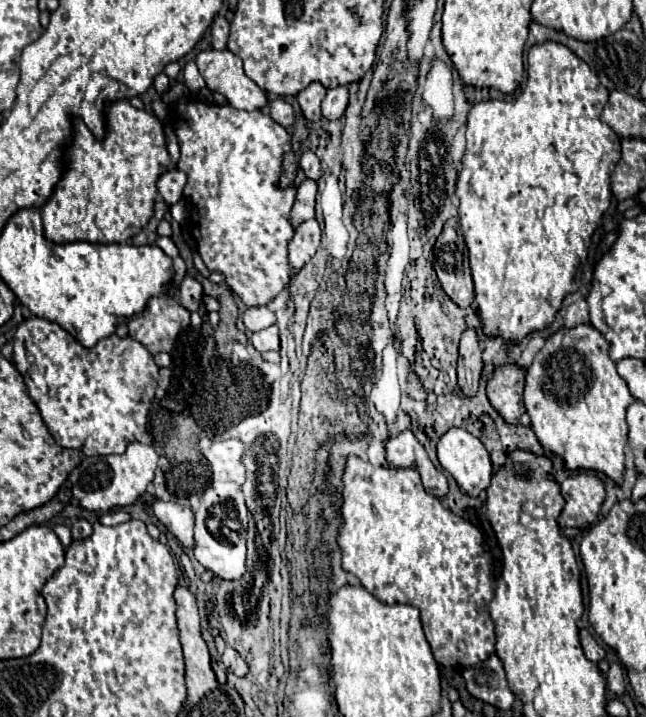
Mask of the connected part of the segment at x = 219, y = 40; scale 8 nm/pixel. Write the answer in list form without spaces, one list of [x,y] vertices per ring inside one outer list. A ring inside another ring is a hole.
[[[217,16],[211,28],[211,46],[215,50],[225,50],[227,48],[227,38],[229,38],[229,22],[223,16]]]

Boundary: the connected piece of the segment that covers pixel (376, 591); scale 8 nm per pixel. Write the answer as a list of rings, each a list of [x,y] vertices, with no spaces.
[[[349,456],[343,484],[341,514],[345,524],[337,538],[343,550],[343,568],[355,574],[379,602],[419,608],[423,630],[437,664],[463,670],[483,662],[487,654],[495,652],[495,624],[487,610],[487,604],[494,597],[495,582],[489,566],[491,556],[485,550],[479,528],[455,516],[439,498],[427,494],[419,474],[411,468],[375,468],[357,456]]]

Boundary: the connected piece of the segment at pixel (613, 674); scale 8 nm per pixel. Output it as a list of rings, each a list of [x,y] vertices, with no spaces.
[[[611,664],[609,674],[607,674],[607,686],[609,686],[609,690],[611,690],[613,694],[623,696],[623,692],[625,692],[625,682],[623,682],[623,674],[621,674],[619,664]]]

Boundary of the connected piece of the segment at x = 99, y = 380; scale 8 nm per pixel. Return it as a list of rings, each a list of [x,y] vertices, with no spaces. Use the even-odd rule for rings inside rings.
[[[29,318],[21,322],[13,338],[13,364],[21,372],[25,386],[29,390],[31,400],[37,404],[43,424],[49,428],[55,442],[63,448],[81,450],[85,456],[95,454],[123,454],[127,444],[137,442],[147,426],[147,412],[151,402],[155,400],[155,386],[157,386],[157,364],[147,348],[135,340],[119,338],[111,334],[97,342],[93,350],[83,348],[67,330],[59,324],[43,320],[43,318]],[[27,354],[33,356],[29,362]]]

